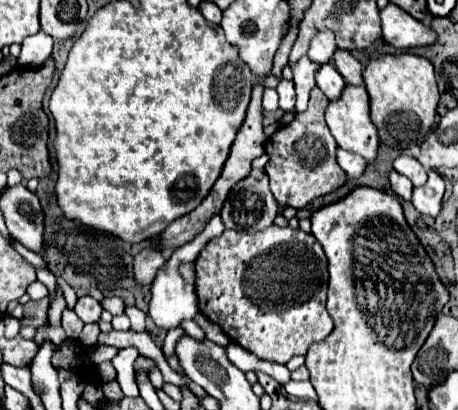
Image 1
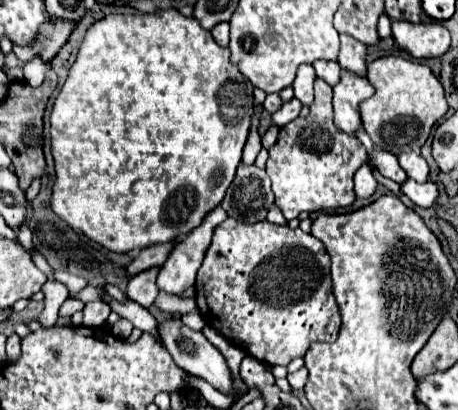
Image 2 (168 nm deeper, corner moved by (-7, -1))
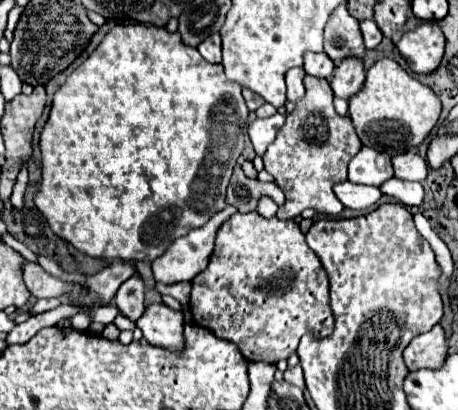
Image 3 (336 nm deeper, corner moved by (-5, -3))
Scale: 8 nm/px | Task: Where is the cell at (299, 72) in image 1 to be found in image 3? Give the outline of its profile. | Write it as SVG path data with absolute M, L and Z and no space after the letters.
M294 67L294 69L290 69L290 71L286 73L286 85L288 85L288 101L296 103L298 99L302 99L302 95L304 95L304 83L302 83L304 75L306 75L304 67Z

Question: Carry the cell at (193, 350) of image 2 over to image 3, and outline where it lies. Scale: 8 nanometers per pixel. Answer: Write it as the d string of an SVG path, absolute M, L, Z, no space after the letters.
M164 303L146 307L144 315L136 321L138 329L144 333L144 339L148 339L152 345L168 349L168 351L182 351L186 349L184 339L184 319L180 311L172 311Z

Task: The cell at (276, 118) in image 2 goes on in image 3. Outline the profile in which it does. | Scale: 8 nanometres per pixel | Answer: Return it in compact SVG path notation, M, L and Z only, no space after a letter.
M276 113L268 119L254 119L250 123L248 135L250 135L250 141L258 155L264 155L266 147L276 139L276 135L284 123L286 123L286 115L282 115L282 113Z

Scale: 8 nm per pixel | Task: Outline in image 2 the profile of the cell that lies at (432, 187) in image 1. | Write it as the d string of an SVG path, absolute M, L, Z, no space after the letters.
M406 179L402 185L400 185L402 193L418 207L432 207L436 203L436 197L438 197L438 187L436 183L432 181L426 181L426 183L416 183L412 179Z

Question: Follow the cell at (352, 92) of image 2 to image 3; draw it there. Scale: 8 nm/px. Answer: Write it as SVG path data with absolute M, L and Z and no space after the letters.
M344 59L336 69L330 79L330 87L334 91L334 97L340 99L350 99L356 95L364 85L364 65L360 59Z

